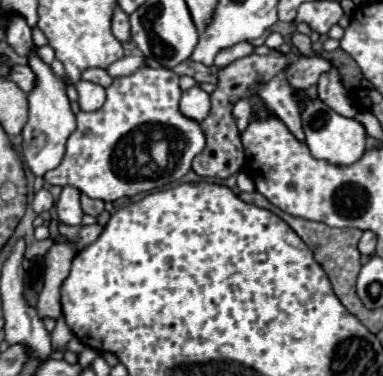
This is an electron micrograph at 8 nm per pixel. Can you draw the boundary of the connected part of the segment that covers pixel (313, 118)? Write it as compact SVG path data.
M295 90L293 98L305 102L305 110L301 112L301 122L305 132L305 144L311 150L313 158L327 160L331 164L353 164L363 156L367 134L361 122L357 122L355 118L345 118L335 110L329 110L329 106L325 106L319 98L311 100L301 90Z

